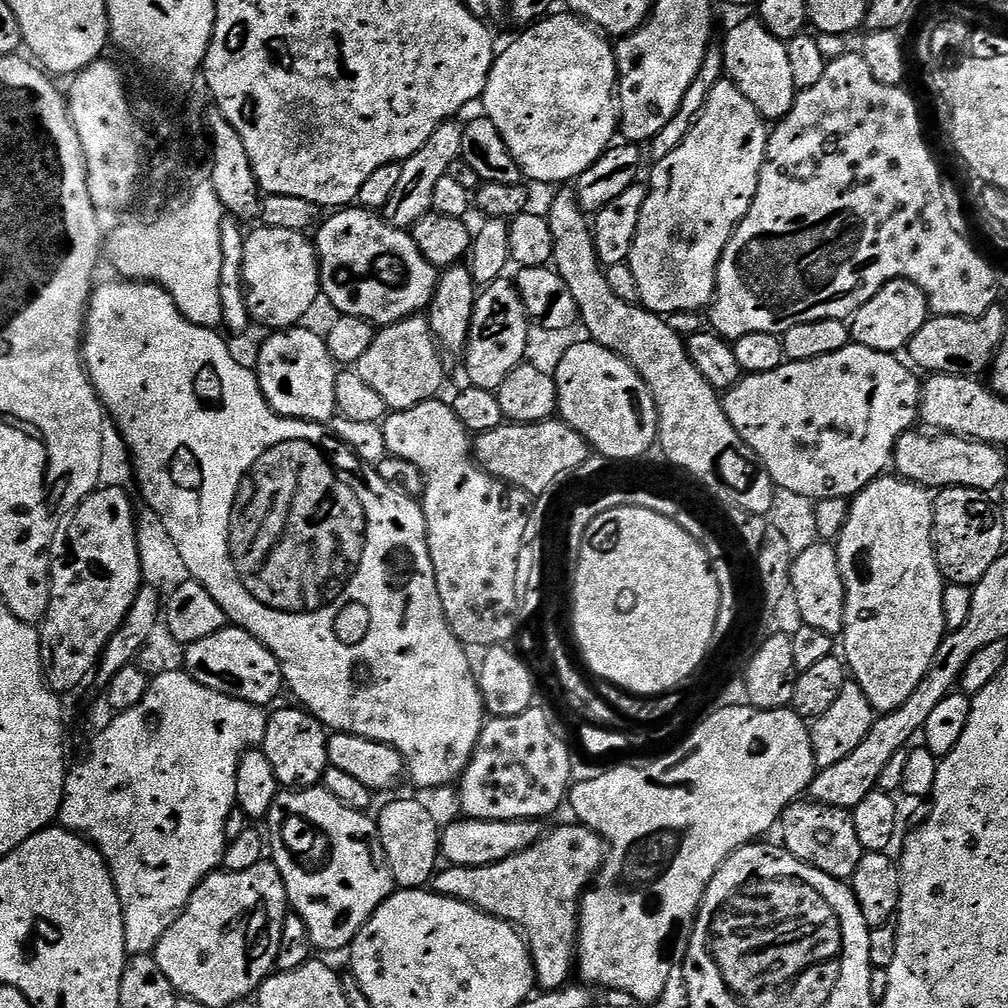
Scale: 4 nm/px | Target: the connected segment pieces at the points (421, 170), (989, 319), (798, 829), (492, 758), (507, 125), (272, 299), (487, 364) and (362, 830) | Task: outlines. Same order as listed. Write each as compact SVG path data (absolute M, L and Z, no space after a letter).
M459 119L445 120L434 134L430 134L430 142L415 152L409 160L403 161L402 179L398 182L398 190L394 190L394 198L390 198L386 209L387 219L396 228L411 230L422 217L433 211L434 190L444 176L453 171L452 163L460 160L462 150L462 134L464 124Z
M991 308L981 316L933 315L908 344L906 352L907 355L912 355L911 363L917 369L925 368L925 373L928 374L983 377L983 372L985 375L991 369L992 362L1000 351L1000 345L1006 340L1002 308Z
M797 802L784 811L782 843L798 859L813 864L818 870L830 874L834 878L847 881L858 870L858 862L864 857L865 850L859 844L855 833L855 822L843 808L831 808L826 804L815 802Z
M539 706L517 716L498 716L485 723L476 752L458 781L461 813L469 820L540 820L565 807L573 780L568 744L552 729L551 718Z
M549 14L535 21L531 26L525 27L521 31L524 33L505 52L503 49L497 55L496 61L492 63L492 69L486 82L486 90L482 97L483 115L487 116L490 122L494 122L498 134L506 142L506 146L512 152L513 158L518 162L518 166L523 170L525 177L529 181L537 180L540 184L560 184L563 180L575 181L586 169L594 166L594 162L598 162L598 158L603 152L608 151L610 145L618 136L618 65L613 41L601 32L596 25L588 23L579 14L556 15Z
M257 226L247 233L244 241L246 258L244 259L244 287L248 294L248 309L253 321L265 324L268 330L283 330L299 325L300 320L322 296L320 287L320 258L315 243L305 233L294 230L278 230Z
M511 279L493 280L485 288L488 289L485 292L483 289L476 297L472 329L468 335L467 383L474 388L496 392L502 386L502 382L506 382L510 370L525 363L530 317L524 297L520 295L519 288Z
M317 786L313 788L301 788L299 790L280 791L276 796L274 806L268 811L266 817L267 824L268 828L266 827L266 832L270 837L271 863L276 864L282 874L282 882L286 886L286 894L288 895L291 911L295 915L300 916L302 922L306 922L306 930L310 930L313 949L320 951L321 948L324 952L336 952L339 948L347 949L351 945L352 939L362 930L362 926L366 926L366 922L374 914L374 910L378 910L378 906L382 906L384 899L392 895L394 891L390 866L386 862L386 854L382 850L382 842L376 829L375 819L369 813L347 808L342 802L338 802L338 798L334 798L334 794L330 794L322 786Z

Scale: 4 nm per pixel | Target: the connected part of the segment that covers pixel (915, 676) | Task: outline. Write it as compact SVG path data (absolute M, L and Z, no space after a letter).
M885 474L879 480L873 480L871 484L867 484L851 501L848 520L834 544L840 559L840 569L844 579L844 593L846 594L844 630L842 633L844 652L842 651L842 656L847 663L851 679L864 691L866 698L872 703L873 709L880 714L898 710L898 706L902 706L902 702L906 702L906 698L910 698L914 694L914 690L918 690L922 678L926 678L926 674L930 670L930 662L934 662L934 654L938 654L938 646L944 641L946 635L944 615L942 614L942 600L946 581L940 573L940 567L936 561L936 543L932 537L932 527L934 526L933 503L934 500L929 489L922 488L919 484L914 484L911 480L905 480L899 475Z

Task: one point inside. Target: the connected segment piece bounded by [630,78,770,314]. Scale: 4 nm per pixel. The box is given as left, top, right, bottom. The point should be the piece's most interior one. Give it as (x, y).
(700, 193)

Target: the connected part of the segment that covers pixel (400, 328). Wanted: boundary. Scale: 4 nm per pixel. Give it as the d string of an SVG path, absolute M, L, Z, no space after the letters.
M417 314L381 327L374 338L374 346L362 354L354 368L374 390L378 390L378 394L382 394L389 409L399 410L418 406L424 400L441 395L440 387L444 384L443 358L431 325L423 315Z

